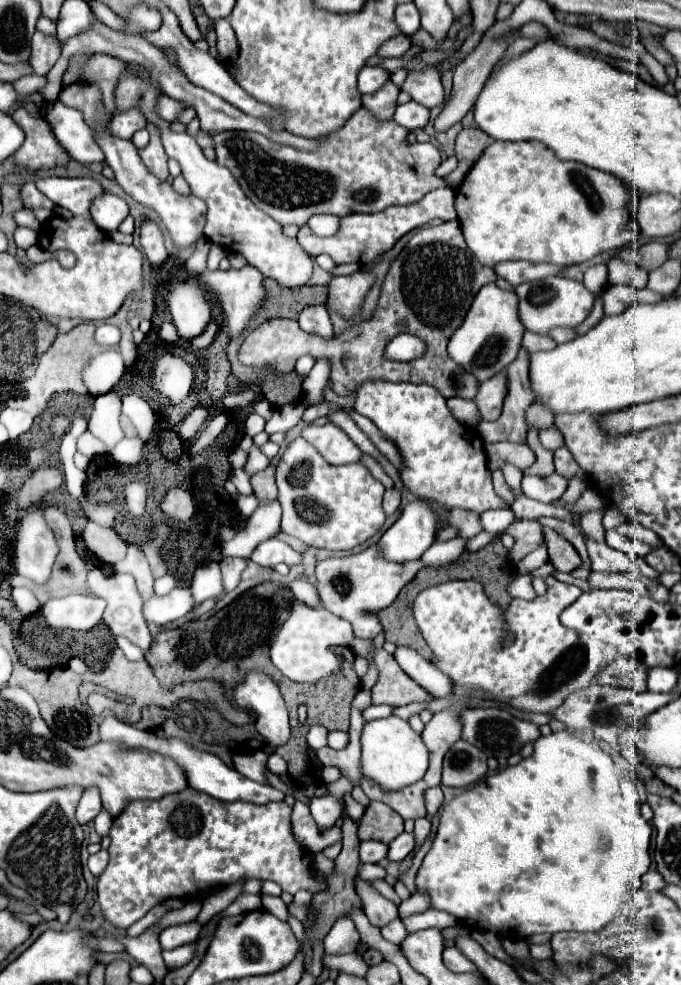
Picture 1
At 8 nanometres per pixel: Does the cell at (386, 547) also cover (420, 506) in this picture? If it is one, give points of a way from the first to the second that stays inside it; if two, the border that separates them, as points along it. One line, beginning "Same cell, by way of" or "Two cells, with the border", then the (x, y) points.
Same cell, by way of (399, 526)

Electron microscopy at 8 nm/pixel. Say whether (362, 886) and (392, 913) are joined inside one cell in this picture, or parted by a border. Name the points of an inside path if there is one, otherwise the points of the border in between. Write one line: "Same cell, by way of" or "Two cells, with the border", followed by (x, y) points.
Same cell, by way of (375, 904)

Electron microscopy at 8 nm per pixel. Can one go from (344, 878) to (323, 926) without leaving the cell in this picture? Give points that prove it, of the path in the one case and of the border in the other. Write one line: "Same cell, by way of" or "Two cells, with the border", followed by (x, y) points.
Same cell, by way of (330, 901)

